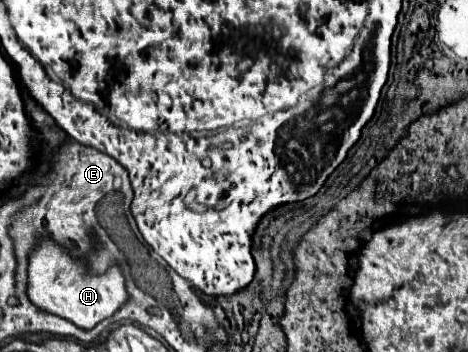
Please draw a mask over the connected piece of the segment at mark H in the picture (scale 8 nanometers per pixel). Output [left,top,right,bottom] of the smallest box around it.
[29,238,125,330]

